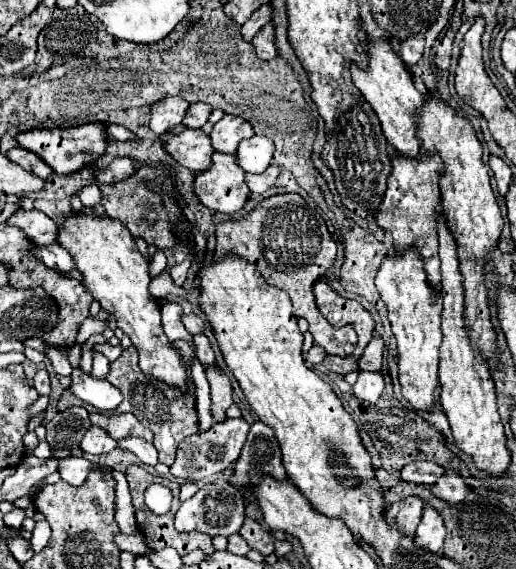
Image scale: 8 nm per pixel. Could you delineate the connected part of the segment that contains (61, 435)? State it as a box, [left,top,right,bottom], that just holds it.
[47,406,91,458]

